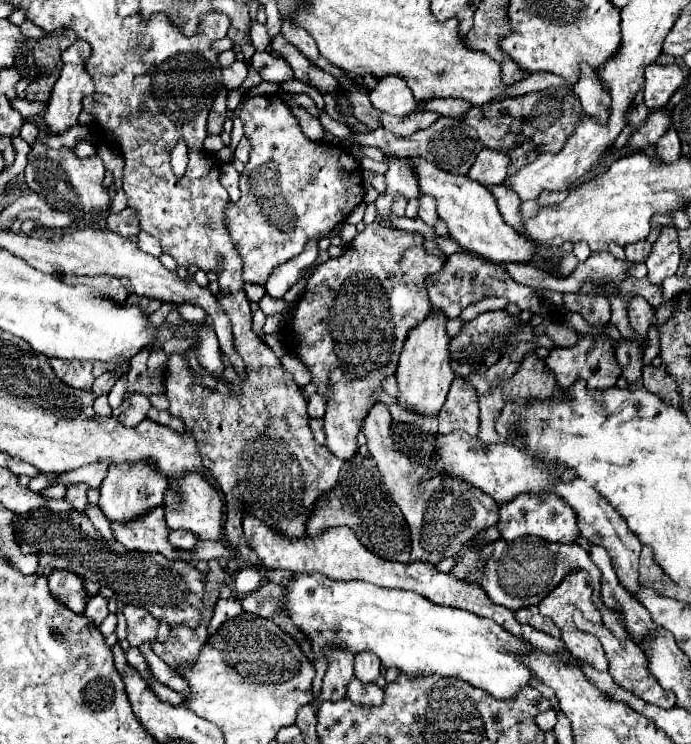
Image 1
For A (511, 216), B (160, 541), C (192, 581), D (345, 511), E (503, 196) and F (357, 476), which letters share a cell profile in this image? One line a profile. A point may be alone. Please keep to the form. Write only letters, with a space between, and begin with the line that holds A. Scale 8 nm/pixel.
A E
B
C
D F

